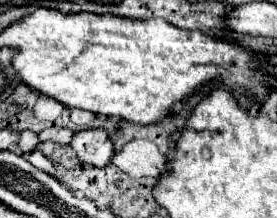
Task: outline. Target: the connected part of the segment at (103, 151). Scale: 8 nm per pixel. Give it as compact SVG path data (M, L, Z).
M102 128L74 132L70 144L72 144L78 160L84 164L92 164L92 166L106 166L114 152L112 140L110 140L108 132Z

